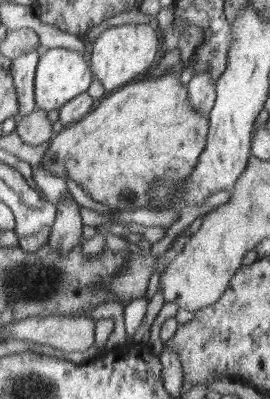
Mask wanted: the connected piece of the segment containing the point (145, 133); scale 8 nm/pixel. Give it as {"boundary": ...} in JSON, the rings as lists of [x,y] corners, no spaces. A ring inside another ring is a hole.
{"boundary":[[[176,73],[160,76],[153,80],[143,78],[127,84],[122,88],[118,88],[111,93],[107,93],[96,103],[95,107],[88,115],[72,124],[66,125],[55,138],[49,141],[47,150],[40,161],[40,165],[42,165],[41,169],[51,172],[52,175],[63,179],[74,180],[90,197],[104,205],[108,205],[111,209],[114,209],[114,211],[135,211],[138,208],[147,207],[148,202],[150,202],[148,190],[150,190],[152,182],[156,182],[156,180],[180,182],[180,180],[186,179],[188,175],[194,171],[194,167],[196,167],[198,163],[198,158],[206,145],[209,131],[209,114],[202,114],[202,112],[194,110],[194,106],[192,106],[190,100],[188,100],[188,89],[186,86],[182,85],[180,78],[181,77]]]}

